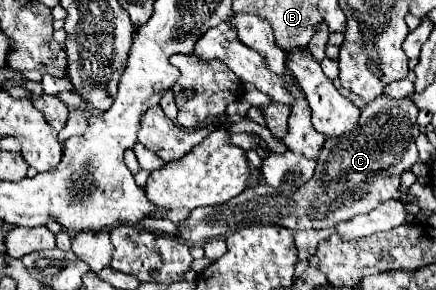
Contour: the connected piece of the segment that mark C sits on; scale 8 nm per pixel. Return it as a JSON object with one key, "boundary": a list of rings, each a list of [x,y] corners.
{"boundary":[[[378,96],[374,98],[364,110],[358,120],[358,126],[350,132],[344,134],[342,138],[328,138],[322,146],[322,152],[318,154],[318,166],[314,172],[314,178],[306,182],[306,186],[298,188],[296,192],[282,192],[274,190],[268,184],[256,184],[246,188],[238,198],[232,198],[230,202],[222,206],[210,206],[210,208],[198,208],[192,210],[190,218],[186,224],[180,226],[180,238],[190,242],[190,244],[200,244],[212,238],[228,238],[234,232],[238,232],[242,226],[250,224],[272,224],[272,226],[284,226],[290,232],[302,232],[302,230],[320,230],[320,228],[332,228],[338,222],[346,222],[346,218],[352,218],[356,214],[370,212],[378,204],[386,200],[398,200],[396,192],[396,178],[404,172],[410,170],[418,162],[418,150],[416,150],[416,138],[420,134],[418,124],[416,124],[418,108],[414,106],[412,98],[388,98],[388,96]]]}

